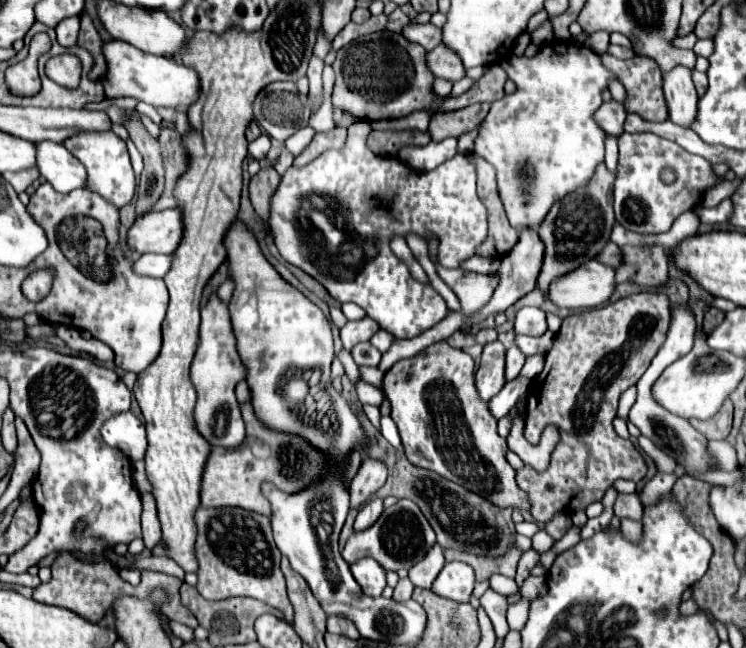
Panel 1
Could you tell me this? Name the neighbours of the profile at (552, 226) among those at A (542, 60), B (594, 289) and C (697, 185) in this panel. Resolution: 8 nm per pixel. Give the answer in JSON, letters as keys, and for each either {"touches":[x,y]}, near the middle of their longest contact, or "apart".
{"A":{"touches":[567,194]},"B":{"touches":[567,273]},"C":{"touches":[612,198]}}

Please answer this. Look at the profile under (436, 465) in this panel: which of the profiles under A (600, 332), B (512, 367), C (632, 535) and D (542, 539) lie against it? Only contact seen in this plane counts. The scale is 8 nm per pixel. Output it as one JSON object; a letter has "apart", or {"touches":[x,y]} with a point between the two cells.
{"A":{"touches":[522,489]},"B":"apart","C":"apart","D":"apart"}

